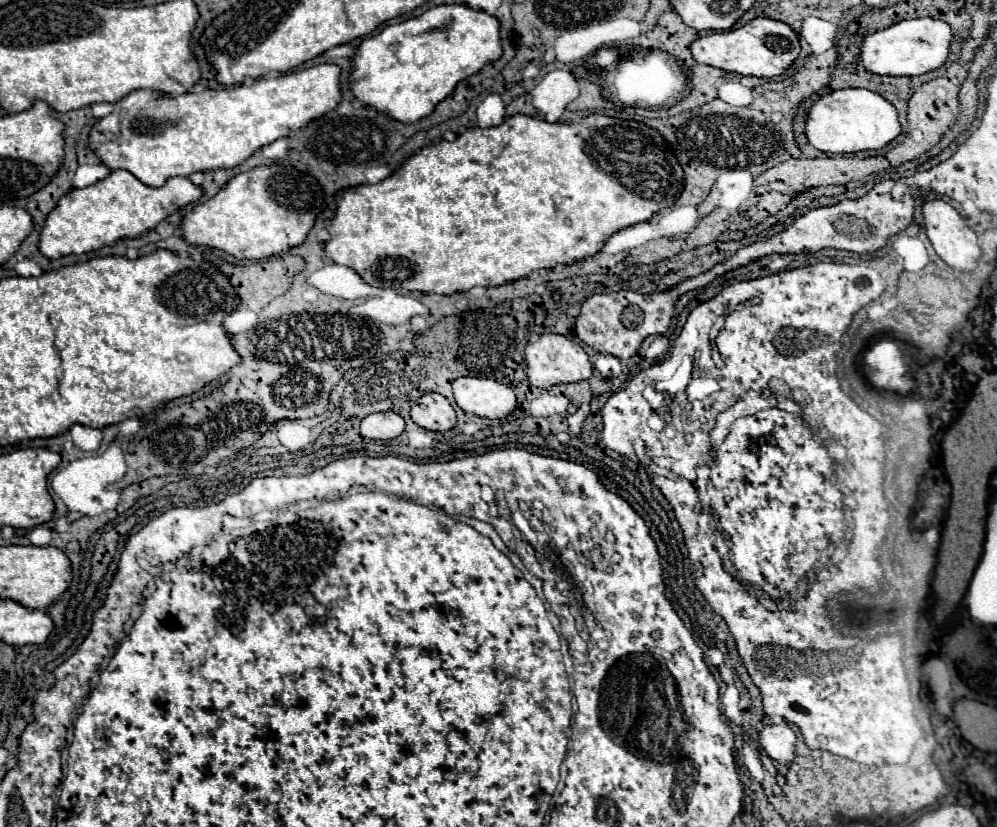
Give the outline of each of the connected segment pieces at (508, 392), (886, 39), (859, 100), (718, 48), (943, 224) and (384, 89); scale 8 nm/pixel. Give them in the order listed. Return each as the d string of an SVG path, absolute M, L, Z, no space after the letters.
M458 377L452 387L458 407L478 417L504 419L516 407L514 391L496 379Z
M906 19L882 31L868 35L860 47L860 59L868 73L874 75L922 75L940 67L948 57L952 29L940 19Z
M840 89L818 97L808 109L804 127L804 135L814 149L834 155L882 149L898 133L900 123L894 105L868 89Z
M756 17L738 29L698 37L690 45L690 51L698 63L718 67L722 71L738 75L754 75L754 77L778 77L798 57L800 39L786 23L766 17Z
M932 199L932 201L924 201L922 215L924 215L926 235L928 235L934 251L938 253L938 257L944 259L954 269L960 269L960 271L974 269L980 259L980 247L976 243L974 231L966 225L966 221L960 217L960 213L950 203L946 203L942 199Z
M438 5L418 17L396 25L386 25L374 37L362 39L350 63L350 91L360 103L374 107L382 115L402 123L416 123L418 119L430 115L434 107L454 91L458 81L474 75L486 63L496 61L500 55L500 23L496 17L466 5Z

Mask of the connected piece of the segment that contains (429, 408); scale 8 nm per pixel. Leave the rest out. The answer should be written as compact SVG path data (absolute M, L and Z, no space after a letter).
M424 393L410 409L416 425L430 431L448 431L456 425L456 413L450 401L440 393Z

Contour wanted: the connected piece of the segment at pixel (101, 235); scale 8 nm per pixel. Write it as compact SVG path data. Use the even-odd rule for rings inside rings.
M116 169L90 187L68 191L58 201L58 205L44 221L38 249L44 257L58 259L70 253L82 255L104 245L114 245L118 239L140 237L144 231L154 229L176 209L198 201L200 195L200 187L194 185L188 177L172 177L166 181L166 185L154 189L138 181L130 171Z

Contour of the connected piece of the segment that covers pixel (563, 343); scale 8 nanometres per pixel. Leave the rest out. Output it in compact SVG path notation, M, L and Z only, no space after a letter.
M544 333L538 337L538 341L526 345L526 373L534 387L550 387L558 383L576 383L582 379L588 379L592 375L592 365L588 359L588 353L574 341L570 341L564 335L556 333Z

